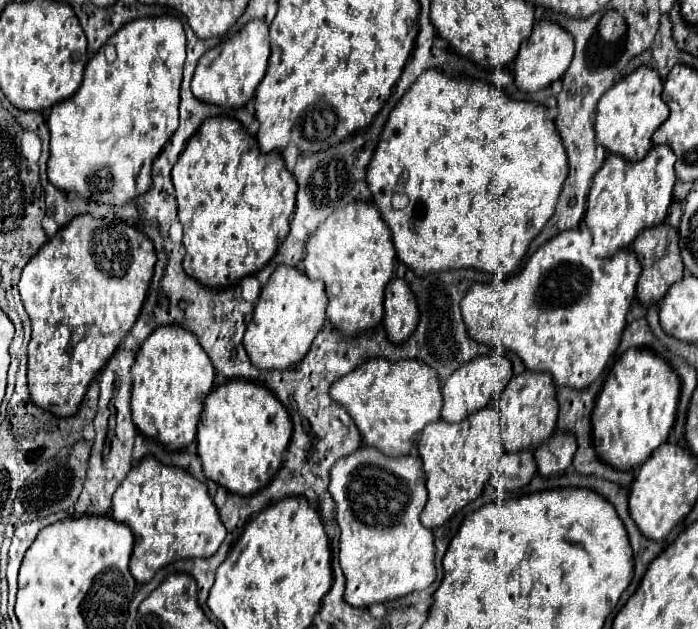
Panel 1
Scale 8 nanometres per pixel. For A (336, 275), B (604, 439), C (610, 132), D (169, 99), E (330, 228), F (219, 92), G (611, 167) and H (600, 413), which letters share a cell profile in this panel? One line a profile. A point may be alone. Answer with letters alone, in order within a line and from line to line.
A E
B H
C
D
F
G

